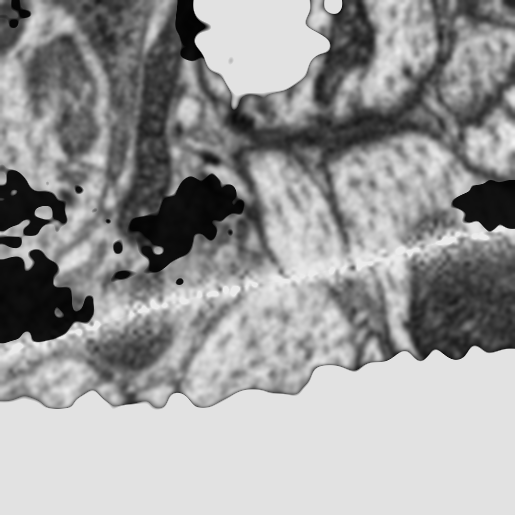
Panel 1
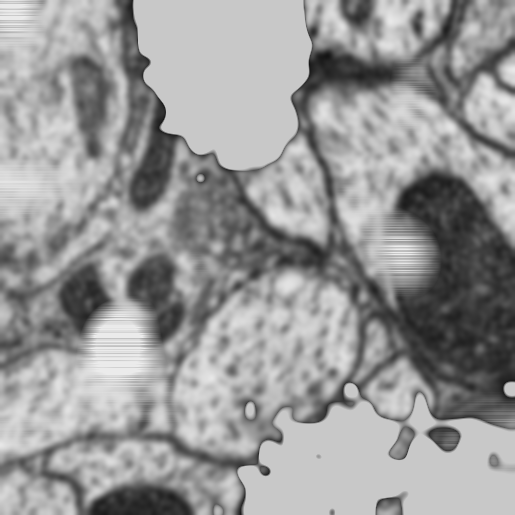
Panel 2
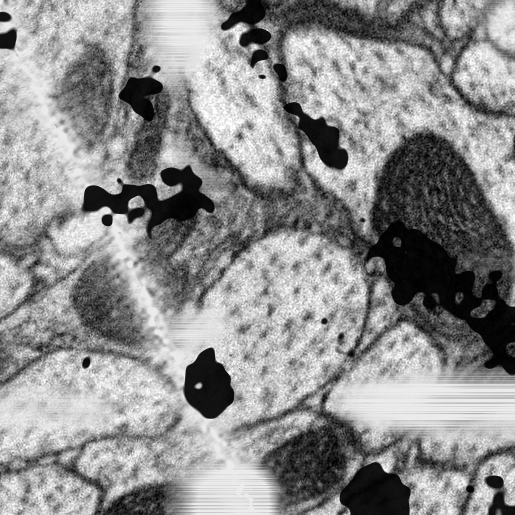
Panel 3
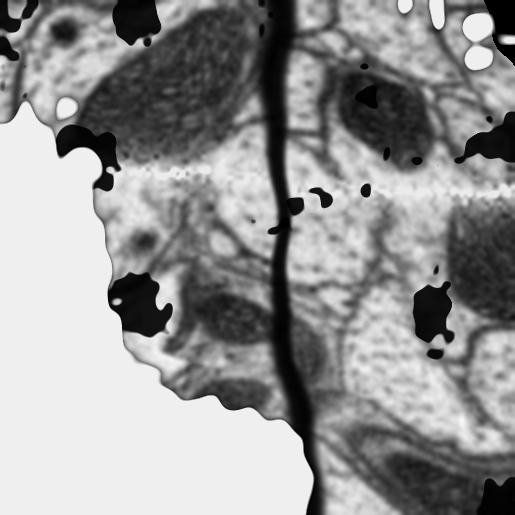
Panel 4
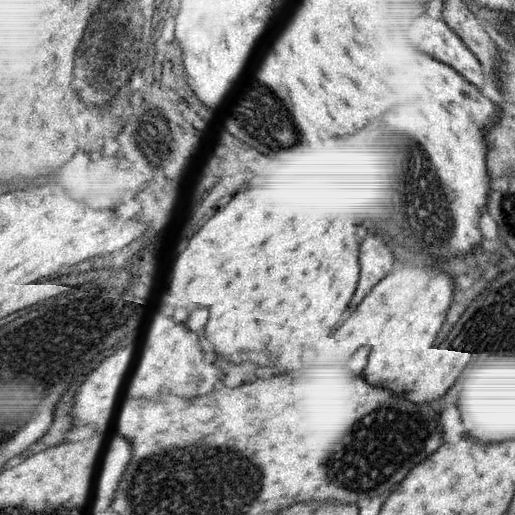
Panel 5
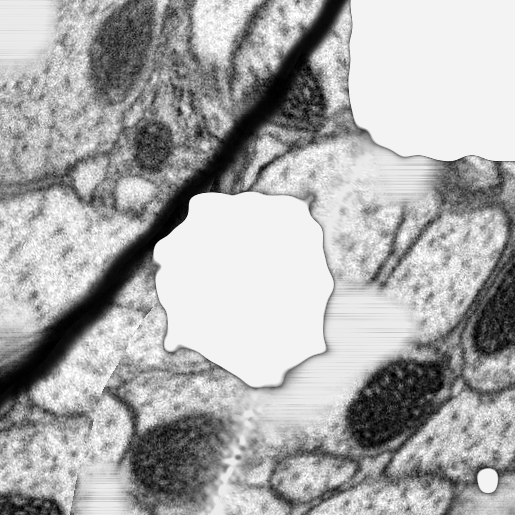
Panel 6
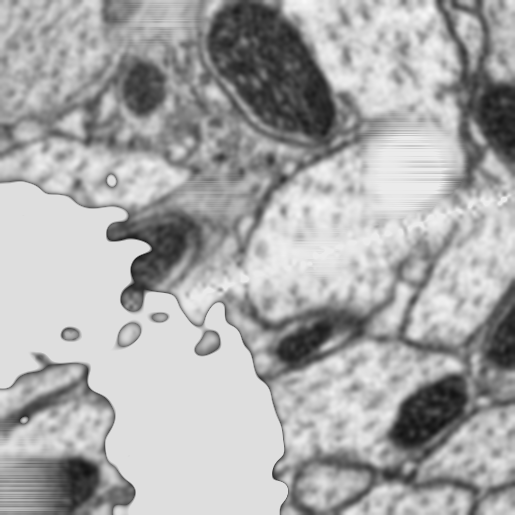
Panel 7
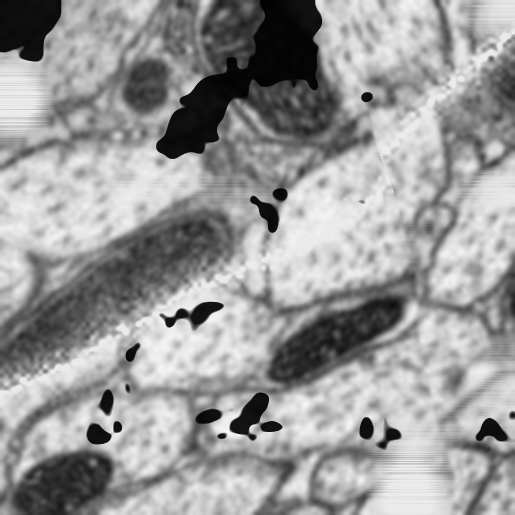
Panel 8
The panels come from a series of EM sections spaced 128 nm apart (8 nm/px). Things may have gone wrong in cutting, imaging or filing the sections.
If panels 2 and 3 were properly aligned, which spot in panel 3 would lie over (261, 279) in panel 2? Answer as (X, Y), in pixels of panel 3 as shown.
(255, 267)

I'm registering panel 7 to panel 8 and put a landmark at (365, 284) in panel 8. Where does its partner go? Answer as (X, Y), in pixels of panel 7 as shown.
(360, 270)

